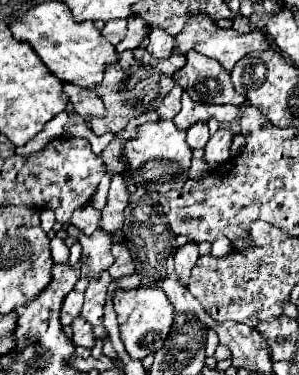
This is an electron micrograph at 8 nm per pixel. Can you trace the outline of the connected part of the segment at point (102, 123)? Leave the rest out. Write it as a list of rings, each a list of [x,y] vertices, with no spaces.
[[[126,50],[120,54],[120,60],[118,64],[106,68],[104,72],[104,80],[102,84],[98,84],[94,90],[98,92],[98,96],[102,98],[102,102],[106,104],[106,110],[108,110],[108,116],[104,120],[86,120],[90,130],[96,134],[96,136],[102,136],[106,132],[112,132],[112,134],[118,134],[120,130],[124,130],[124,126],[128,124],[128,120],[144,114],[144,112],[150,112],[150,110],[156,110],[158,104],[164,100],[164,96],[176,86],[176,80],[174,78],[168,78],[168,76],[162,76],[162,72],[158,72],[158,68],[154,66],[148,66],[148,64],[142,64],[142,62],[136,62],[132,58],[132,52]]]

